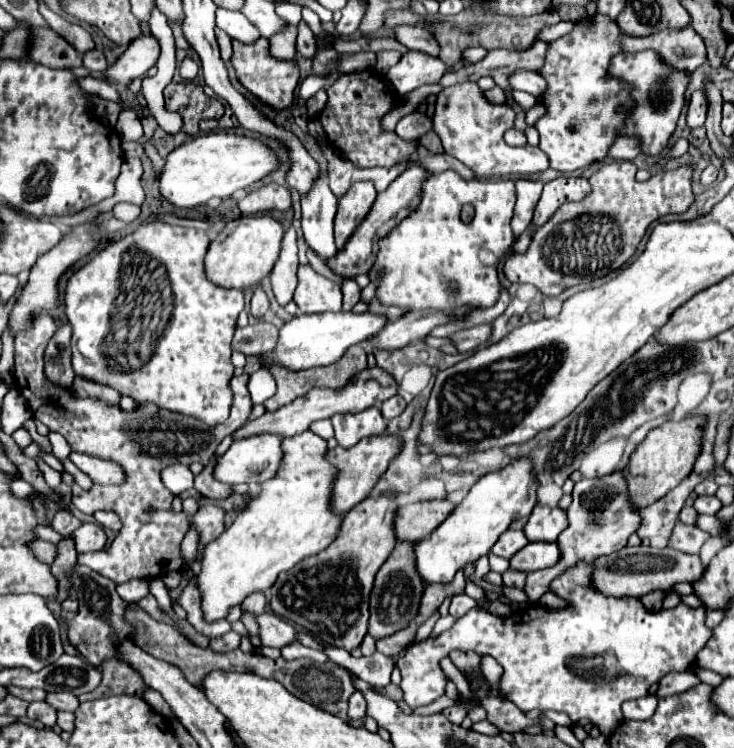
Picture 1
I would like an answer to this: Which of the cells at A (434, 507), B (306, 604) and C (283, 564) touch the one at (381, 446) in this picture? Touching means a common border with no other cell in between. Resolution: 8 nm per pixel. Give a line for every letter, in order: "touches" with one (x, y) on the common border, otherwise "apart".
A: apart
B: touches (355, 505)
C: touches (334, 483)

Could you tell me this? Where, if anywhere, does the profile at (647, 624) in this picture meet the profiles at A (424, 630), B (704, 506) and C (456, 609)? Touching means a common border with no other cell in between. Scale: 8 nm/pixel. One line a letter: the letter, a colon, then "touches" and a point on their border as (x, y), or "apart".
A: touches (419, 641)
B: apart
C: touches (468, 612)

